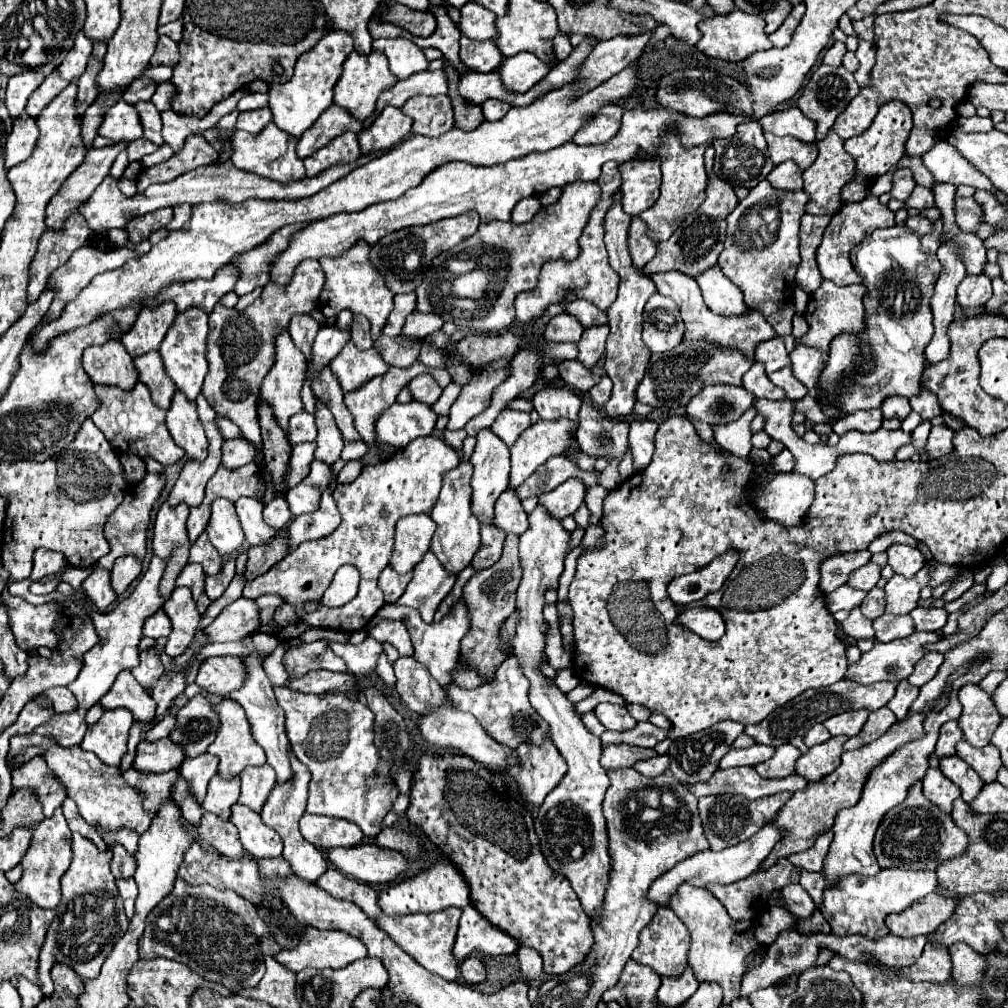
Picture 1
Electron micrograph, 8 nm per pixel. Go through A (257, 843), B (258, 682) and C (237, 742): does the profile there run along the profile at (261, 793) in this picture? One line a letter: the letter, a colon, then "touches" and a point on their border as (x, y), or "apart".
A: touches (249, 807)
B: touches (273, 771)
C: touches (252, 766)

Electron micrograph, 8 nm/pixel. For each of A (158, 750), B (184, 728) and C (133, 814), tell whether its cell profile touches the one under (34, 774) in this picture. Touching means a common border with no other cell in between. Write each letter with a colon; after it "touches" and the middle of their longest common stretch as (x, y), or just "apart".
A: apart
B: apart
C: touches (54, 775)

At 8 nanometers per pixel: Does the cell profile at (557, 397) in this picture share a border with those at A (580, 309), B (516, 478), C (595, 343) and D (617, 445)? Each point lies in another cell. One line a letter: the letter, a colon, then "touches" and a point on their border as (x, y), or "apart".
A: apart
B: touches (559, 418)
C: apart
D: touches (578, 412)

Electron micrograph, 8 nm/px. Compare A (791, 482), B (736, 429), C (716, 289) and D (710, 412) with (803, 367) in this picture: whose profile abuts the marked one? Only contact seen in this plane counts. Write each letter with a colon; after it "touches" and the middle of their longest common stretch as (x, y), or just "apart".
A: apart
B: apart
C: apart
D: apart

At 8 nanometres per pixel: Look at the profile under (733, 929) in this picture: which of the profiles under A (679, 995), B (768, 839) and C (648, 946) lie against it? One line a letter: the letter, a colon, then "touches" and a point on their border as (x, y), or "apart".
A: touches (693, 973)
B: touches (684, 883)
C: touches (687, 931)

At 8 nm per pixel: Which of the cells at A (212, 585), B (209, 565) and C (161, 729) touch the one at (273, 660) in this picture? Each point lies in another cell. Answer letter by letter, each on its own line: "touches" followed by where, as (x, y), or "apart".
A: apart
B: apart
C: apart

